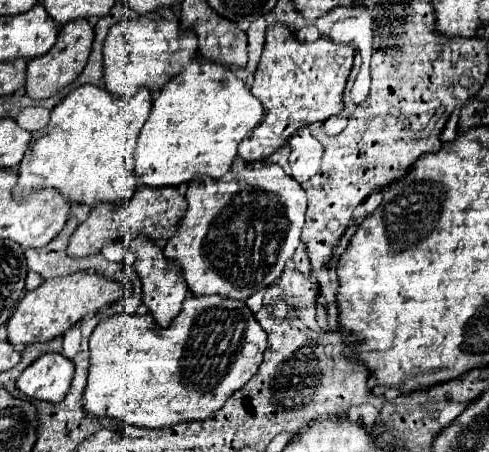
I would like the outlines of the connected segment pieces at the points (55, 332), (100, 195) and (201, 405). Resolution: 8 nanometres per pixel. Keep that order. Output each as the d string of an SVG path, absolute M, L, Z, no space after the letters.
M74 272L70 276L58 276L54 280L44 280L38 288L28 290L8 320L8 340L16 344L46 342L62 336L72 324L82 320L88 312L100 310L104 304L116 302L124 296L126 286L118 280L106 280L96 272Z
M84 84L72 90L50 114L48 126L34 134L18 166L18 188L56 188L70 202L94 206L98 202L124 204L136 192L134 150L140 128L152 108L148 88L138 88L132 100L120 100L102 86Z
M188 296L184 300L184 308L182 312L170 322L168 328L162 328L154 322L152 314L146 314L146 316L138 316L138 314L114 314L106 320L102 320L92 336L90 336L90 374L88 374L88 384L86 384L86 390L84 390L84 410L92 416L98 416L98 418L118 418L118 420L124 420L126 424L134 424L134 426L144 426L144 428L160 428L160 426L172 426L172 424L178 424L182 420L204 420L208 416L212 416L218 408L224 406L224 402L230 398L232 392L240 390L258 370L258 366L262 364L262 354L268 346L268 336L264 332L264 328L258 324L258 320L254 318L254 312L244 304L244 302L238 302L238 300L224 300L224 296Z

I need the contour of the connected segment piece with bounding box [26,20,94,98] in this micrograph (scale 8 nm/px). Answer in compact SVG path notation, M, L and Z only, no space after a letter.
M72 20L70 24L64 24L60 28L58 40L50 48L50 52L46 52L34 60L28 60L26 94L30 98L48 98L48 96L56 94L60 88L74 82L74 78L86 66L86 60L88 60L88 54L92 48L92 40L94 40L94 30L92 30L88 20Z

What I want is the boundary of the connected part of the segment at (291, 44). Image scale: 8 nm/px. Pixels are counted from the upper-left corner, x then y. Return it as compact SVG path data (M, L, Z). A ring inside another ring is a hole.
M272 24L266 30L264 52L258 62L252 92L264 106L264 118L250 130L250 136L238 144L238 154L246 162L264 160L294 134L296 128L316 120L328 120L342 110L342 92L354 60L350 44L338 44L326 36L316 42L298 40L284 24Z

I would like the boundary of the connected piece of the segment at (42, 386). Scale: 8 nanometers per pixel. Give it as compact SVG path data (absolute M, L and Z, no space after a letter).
M46 352L34 360L16 380L16 386L22 394L36 400L60 402L74 378L74 364L62 354Z

